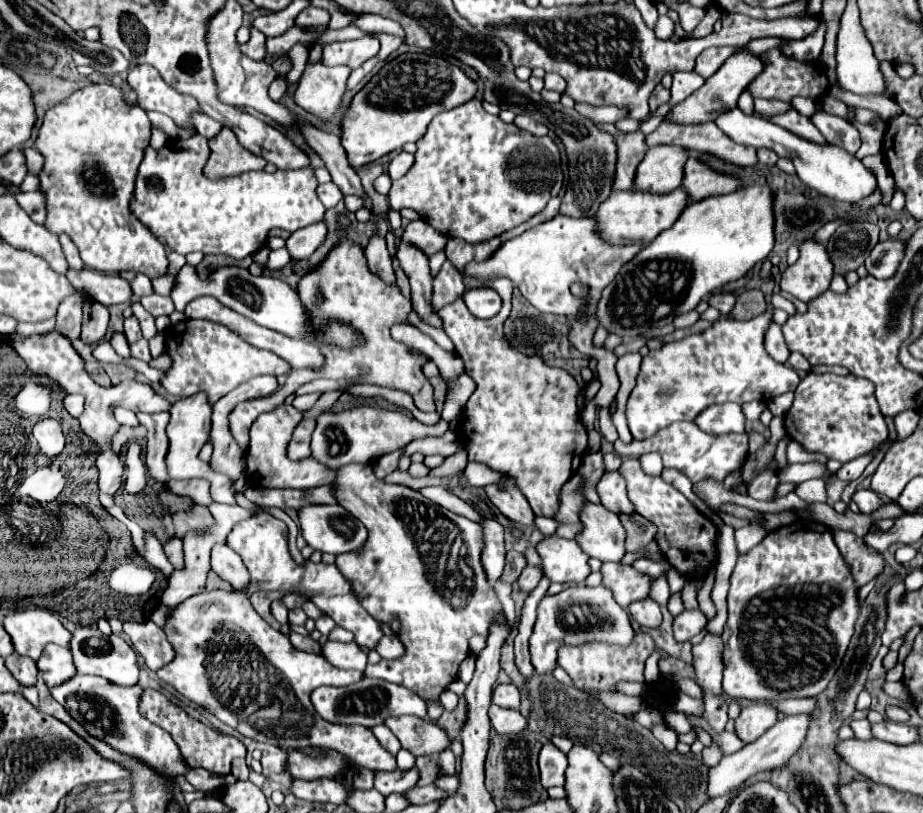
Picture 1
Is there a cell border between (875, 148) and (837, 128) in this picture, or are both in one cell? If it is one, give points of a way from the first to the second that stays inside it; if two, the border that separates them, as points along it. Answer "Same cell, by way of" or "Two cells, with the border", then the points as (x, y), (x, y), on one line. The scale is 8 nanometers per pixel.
Two cells, with the border (851, 123), (854, 126), (854, 128), (857, 128), (860, 134), (860, 148), (859, 150), (857, 150), (857, 153), (855, 155)

